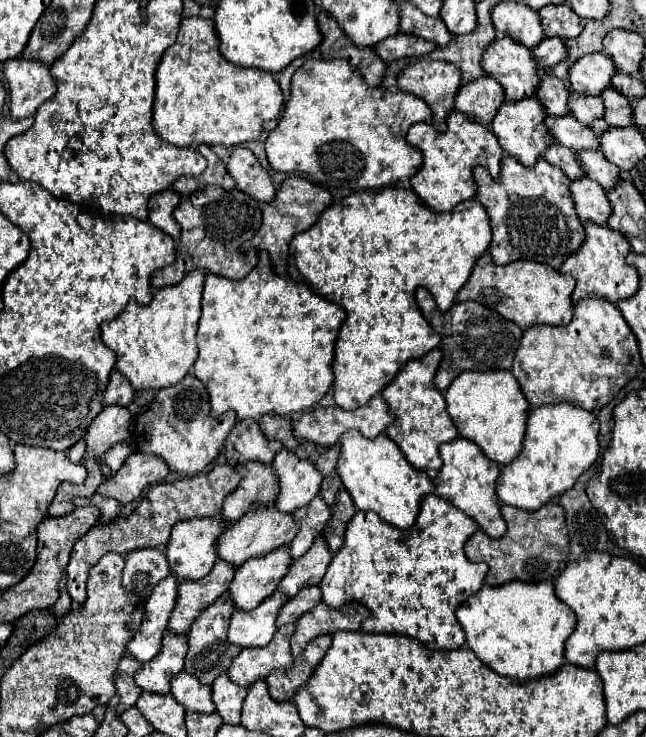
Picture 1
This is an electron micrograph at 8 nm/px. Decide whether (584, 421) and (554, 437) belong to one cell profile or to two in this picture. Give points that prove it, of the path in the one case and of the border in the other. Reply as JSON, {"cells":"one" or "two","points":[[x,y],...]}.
{"cells":"one","points":[[558,434]]}

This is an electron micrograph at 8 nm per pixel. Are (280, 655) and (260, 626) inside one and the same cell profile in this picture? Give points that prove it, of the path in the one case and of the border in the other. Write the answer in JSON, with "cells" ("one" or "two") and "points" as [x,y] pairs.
{"cells":"two","points":[[242,649],[257,649],[261,646],[268,646],[269,642],[271,642],[271,640],[273,639],[273,636],[277,633],[278,628]]}

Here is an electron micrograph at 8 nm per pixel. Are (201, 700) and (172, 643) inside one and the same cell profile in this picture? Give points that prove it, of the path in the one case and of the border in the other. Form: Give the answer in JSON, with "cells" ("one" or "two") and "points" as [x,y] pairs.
{"cells":"two","points":[[170,693],[173,676],[176,676],[177,674],[179,674],[179,672],[181,672],[181,670],[184,669]]}

